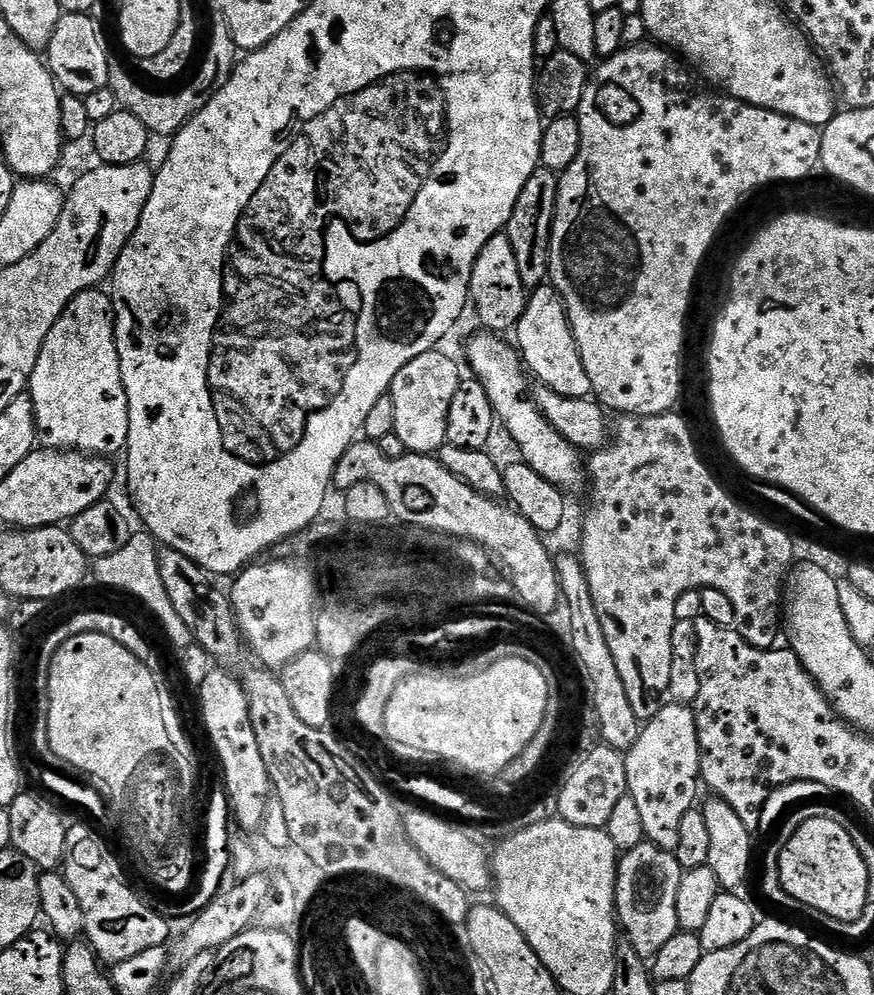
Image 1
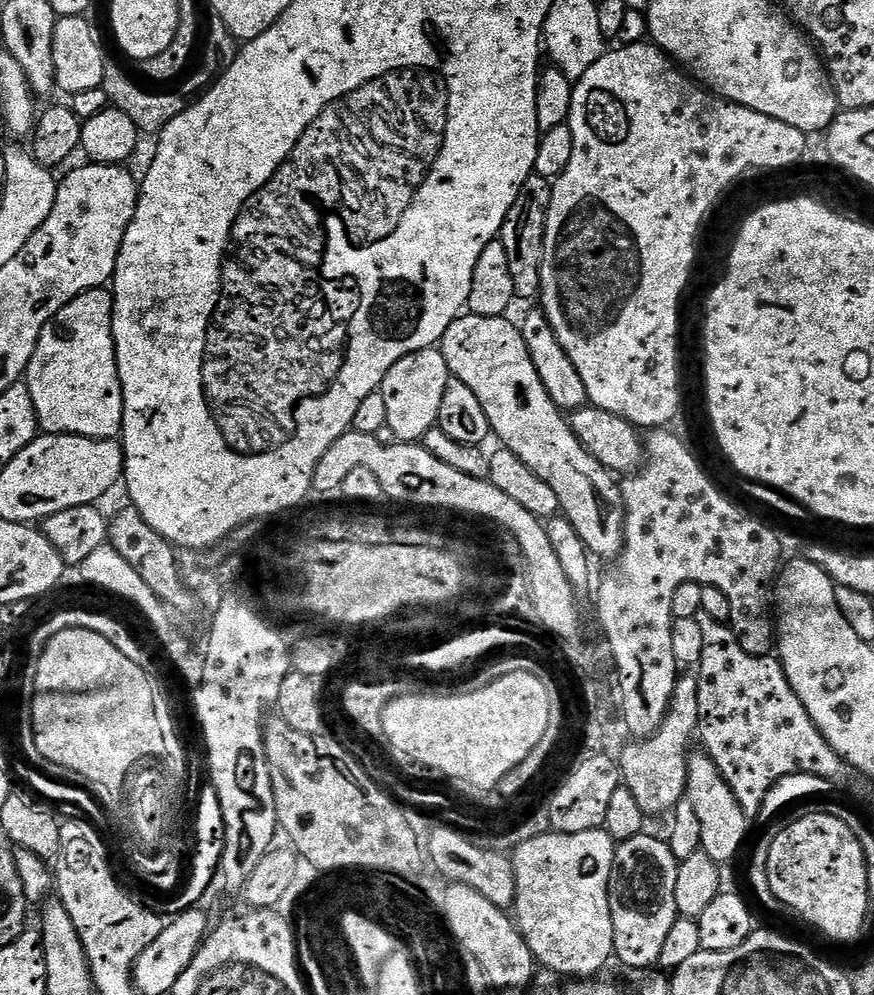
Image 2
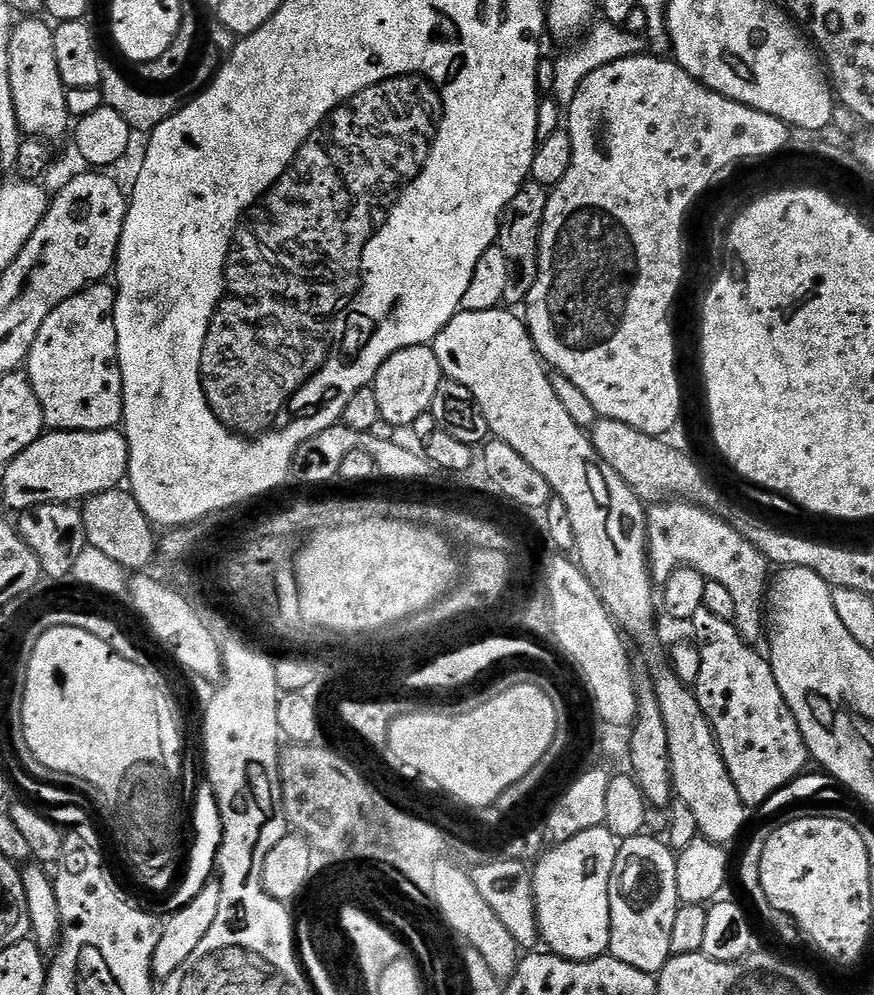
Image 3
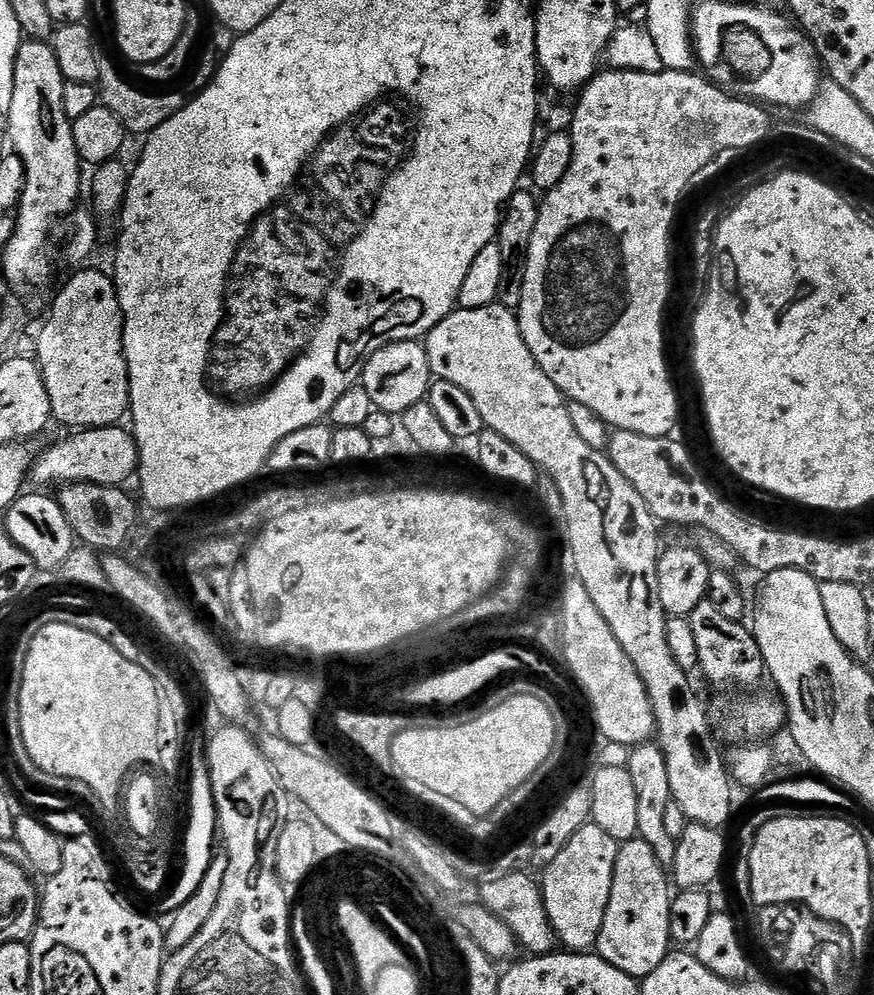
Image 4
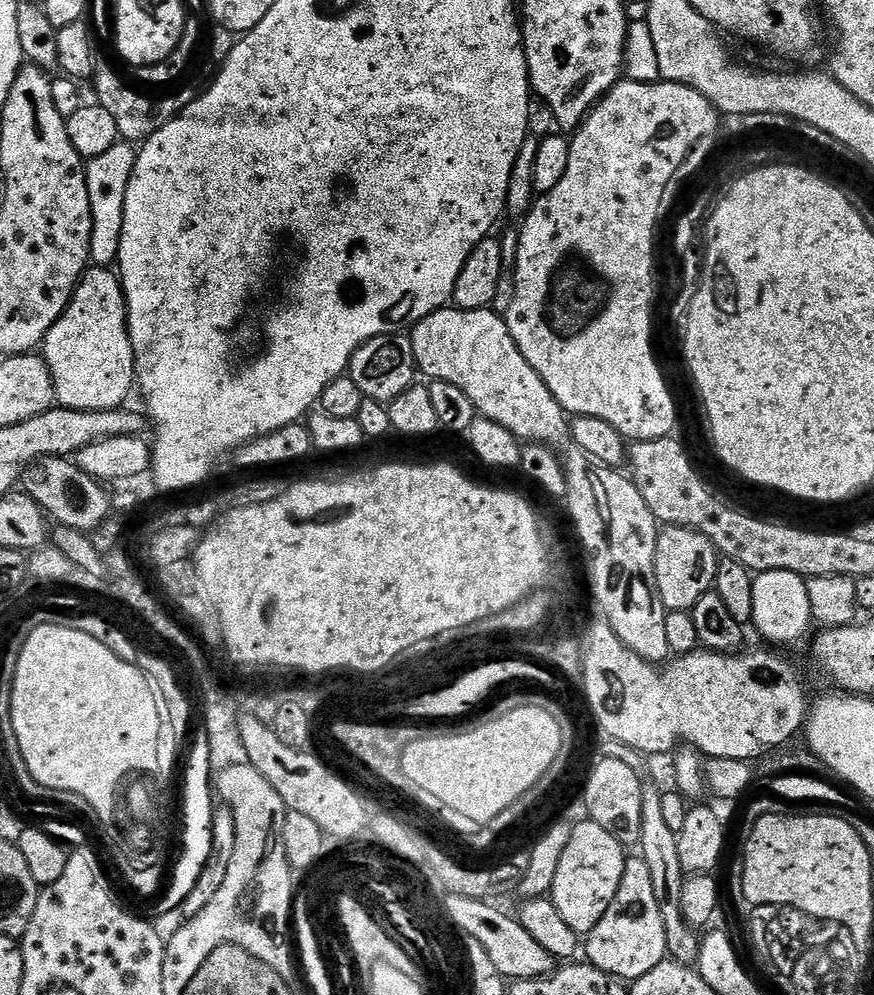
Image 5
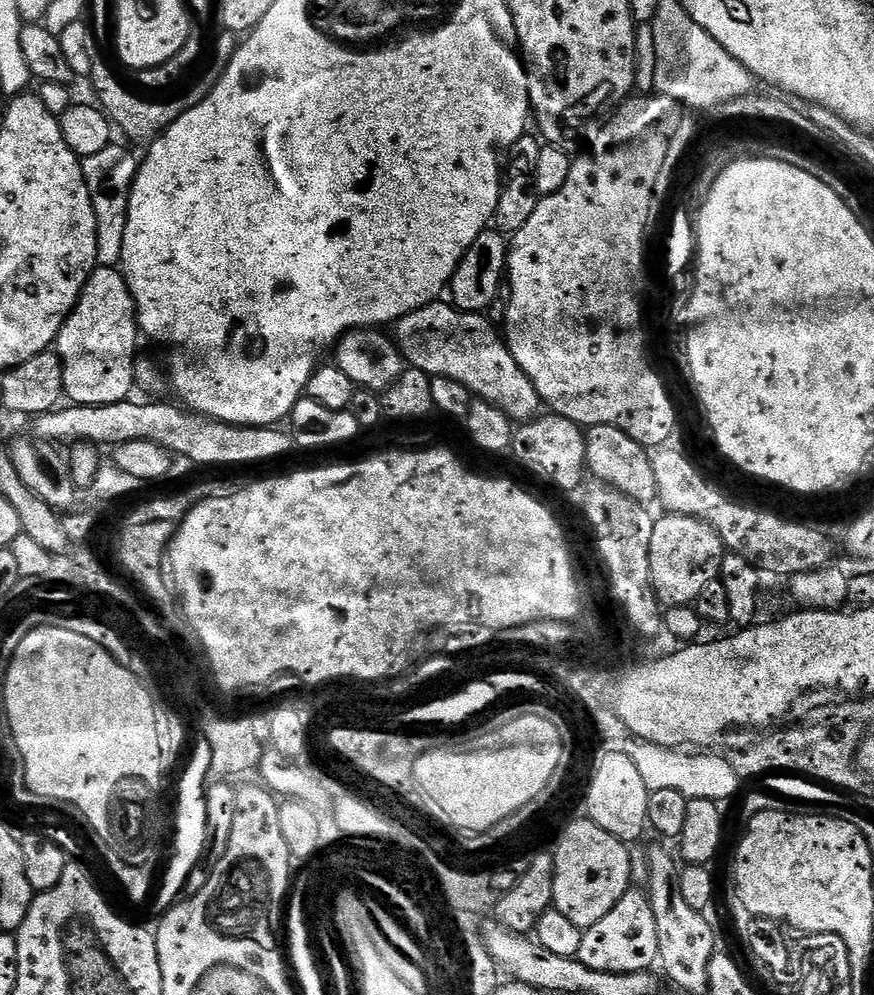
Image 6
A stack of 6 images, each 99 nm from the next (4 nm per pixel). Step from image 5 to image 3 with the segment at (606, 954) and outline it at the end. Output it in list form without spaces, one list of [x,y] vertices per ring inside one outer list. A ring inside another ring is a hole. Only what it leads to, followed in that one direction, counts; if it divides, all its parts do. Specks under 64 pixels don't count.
[[[649,834],[631,836],[619,841],[614,858],[614,874],[610,874],[610,942],[608,952],[618,962],[634,966],[634,970],[659,974],[673,955],[670,936],[673,933],[674,918],[681,908],[678,898],[677,853],[663,839],[655,840]]]

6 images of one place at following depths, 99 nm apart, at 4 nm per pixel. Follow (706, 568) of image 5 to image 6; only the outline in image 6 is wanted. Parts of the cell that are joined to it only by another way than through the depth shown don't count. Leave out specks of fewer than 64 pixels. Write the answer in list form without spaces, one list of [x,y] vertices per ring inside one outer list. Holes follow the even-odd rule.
[[[664,514],[661,517],[656,520],[654,534],[650,534],[650,578],[656,591],[656,599],[664,606],[691,605],[698,598],[698,594],[702,594],[704,587],[710,586],[710,582],[718,579],[720,564],[726,555],[724,543],[709,524],[698,518],[671,514]]]

